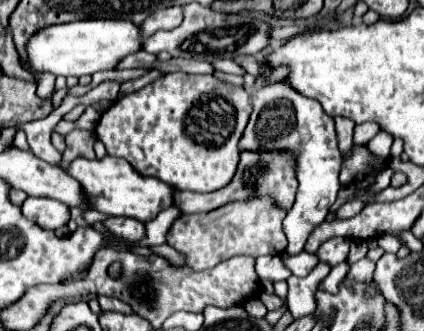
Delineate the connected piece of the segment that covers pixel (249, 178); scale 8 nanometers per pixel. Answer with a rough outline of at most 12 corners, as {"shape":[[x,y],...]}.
{"shape":[[242,152],[232,182],[216,192],[176,192],[184,212],[270,196],[294,204],[298,180],[290,152]]}

